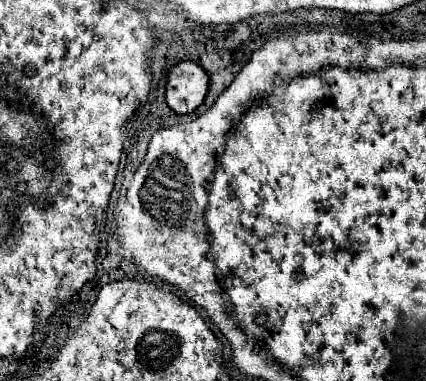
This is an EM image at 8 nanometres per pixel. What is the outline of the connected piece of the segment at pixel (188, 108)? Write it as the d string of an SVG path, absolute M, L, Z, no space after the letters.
M182 61L168 71L166 103L174 113L192 113L204 101L206 91L208 75L200 65Z

